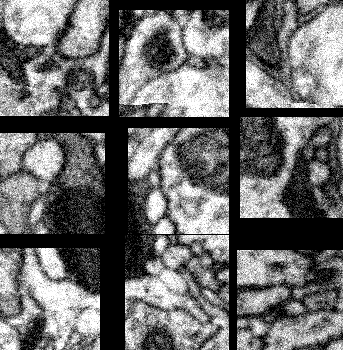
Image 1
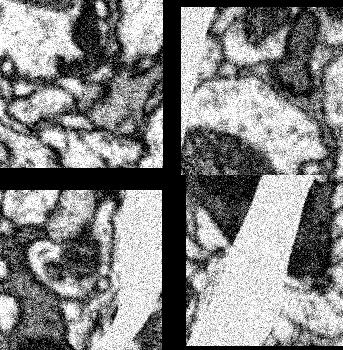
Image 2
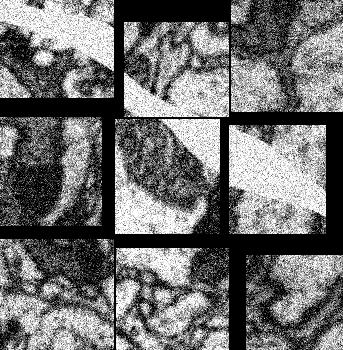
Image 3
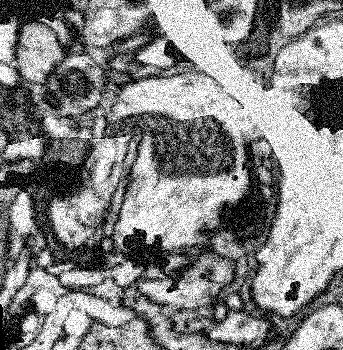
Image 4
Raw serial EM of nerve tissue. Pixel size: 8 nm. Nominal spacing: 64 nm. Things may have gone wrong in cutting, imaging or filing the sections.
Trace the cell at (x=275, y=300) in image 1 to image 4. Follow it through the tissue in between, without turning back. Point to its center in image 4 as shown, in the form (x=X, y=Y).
(x=194, y=288)

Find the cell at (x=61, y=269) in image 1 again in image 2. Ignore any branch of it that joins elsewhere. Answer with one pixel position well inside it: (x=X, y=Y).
(x=210, y=236)

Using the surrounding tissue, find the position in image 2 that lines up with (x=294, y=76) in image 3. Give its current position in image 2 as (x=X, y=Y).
(x=322, y=121)

